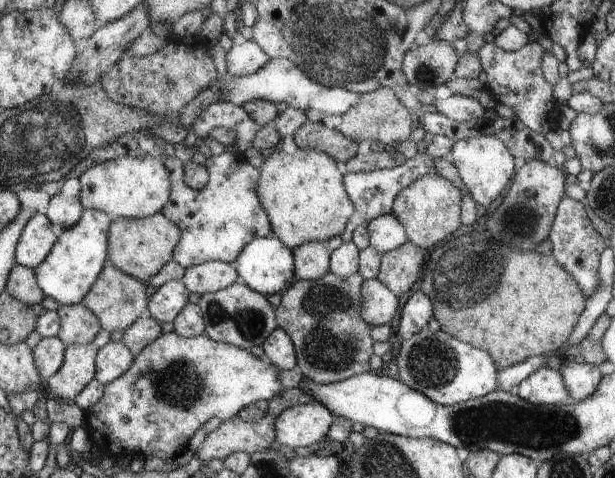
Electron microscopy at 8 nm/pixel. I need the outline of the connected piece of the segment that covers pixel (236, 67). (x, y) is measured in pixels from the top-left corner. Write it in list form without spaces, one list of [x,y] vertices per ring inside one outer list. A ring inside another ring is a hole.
[[[250,40],[240,45],[232,45],[226,53],[226,60],[227,72],[237,77],[243,77],[254,74],[270,58],[256,41]]]

